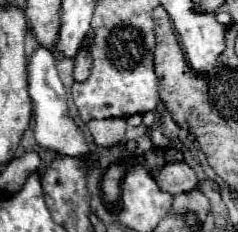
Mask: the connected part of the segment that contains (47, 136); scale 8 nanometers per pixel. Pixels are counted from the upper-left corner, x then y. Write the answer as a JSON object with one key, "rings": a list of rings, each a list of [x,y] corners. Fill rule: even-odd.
{"rings":[[[37,45],[35,51],[29,57],[27,63],[27,75],[29,75],[29,95],[35,103],[35,139],[41,147],[53,149],[61,155],[73,155],[73,157],[87,157],[89,147],[83,137],[83,133],[77,129],[77,125],[67,117],[67,93],[63,89],[63,83],[57,77],[55,59],[51,57],[51,51],[43,45]]]}

